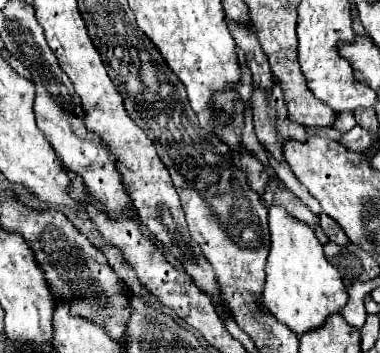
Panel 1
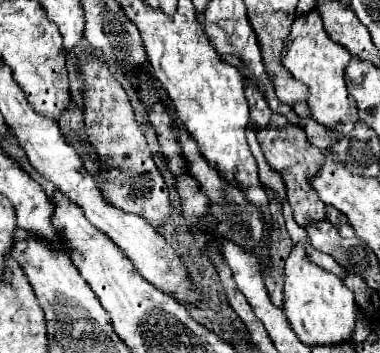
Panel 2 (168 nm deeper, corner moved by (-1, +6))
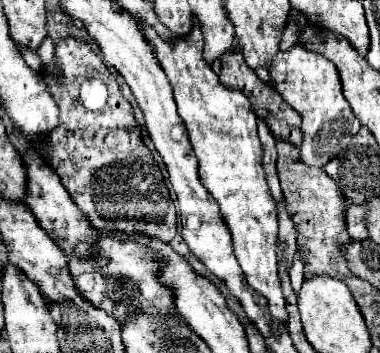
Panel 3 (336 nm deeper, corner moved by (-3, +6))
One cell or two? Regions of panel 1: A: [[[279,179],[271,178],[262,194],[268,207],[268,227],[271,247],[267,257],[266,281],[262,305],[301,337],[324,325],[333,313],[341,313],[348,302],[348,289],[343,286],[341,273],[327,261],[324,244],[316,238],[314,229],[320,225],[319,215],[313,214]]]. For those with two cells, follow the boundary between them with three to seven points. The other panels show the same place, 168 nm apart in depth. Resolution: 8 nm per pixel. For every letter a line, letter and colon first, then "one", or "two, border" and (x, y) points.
A: two, border (268, 207), (272, 203), (282, 205), (293, 216), (304, 221), (313, 229)

